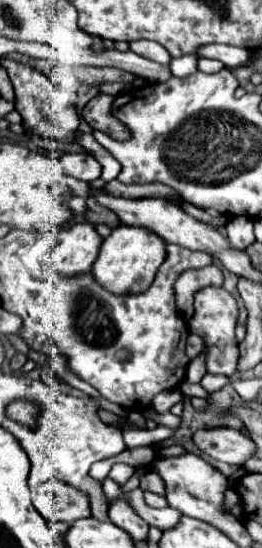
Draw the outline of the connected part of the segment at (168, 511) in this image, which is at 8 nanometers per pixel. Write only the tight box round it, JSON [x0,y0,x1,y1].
[131,490,181,532]

